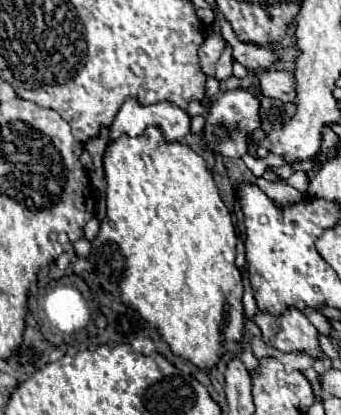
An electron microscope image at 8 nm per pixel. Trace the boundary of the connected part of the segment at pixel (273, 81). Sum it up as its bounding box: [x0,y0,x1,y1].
[254,67,294,103]

